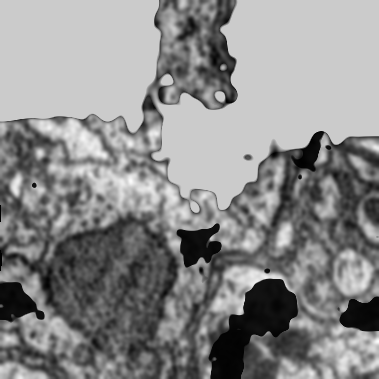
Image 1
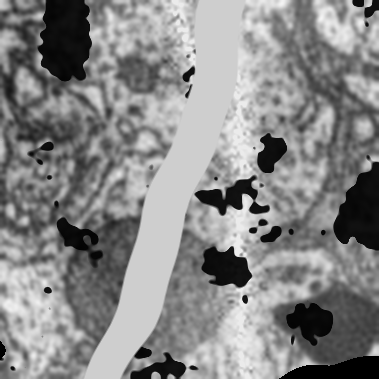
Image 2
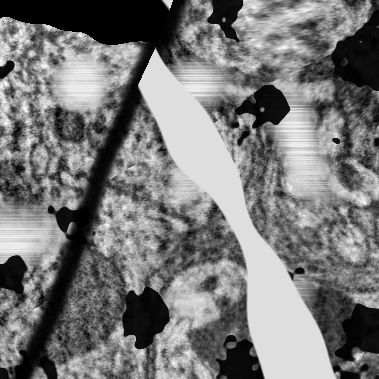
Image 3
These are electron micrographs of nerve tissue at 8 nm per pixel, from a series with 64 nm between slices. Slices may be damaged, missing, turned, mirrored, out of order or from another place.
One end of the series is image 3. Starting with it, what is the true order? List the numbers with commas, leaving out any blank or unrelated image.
3, 2, 1

